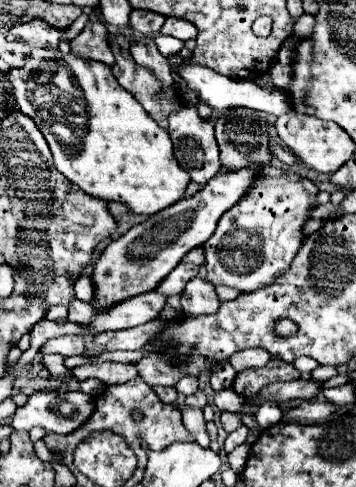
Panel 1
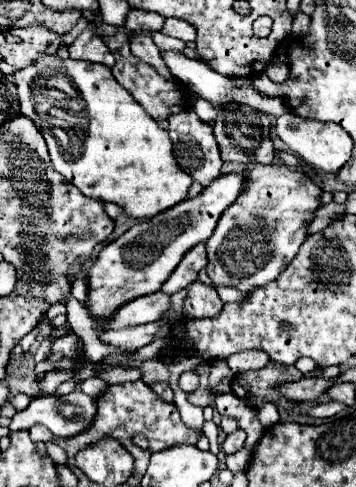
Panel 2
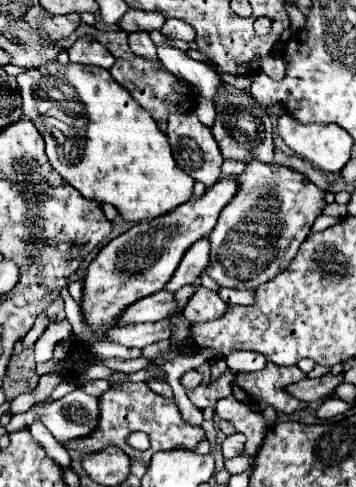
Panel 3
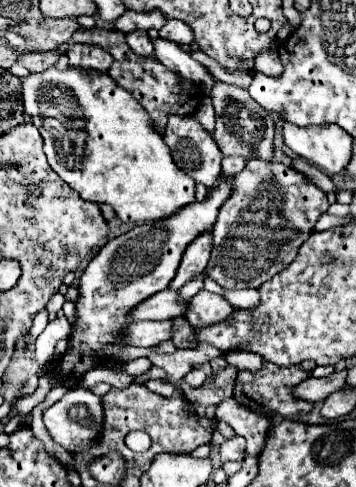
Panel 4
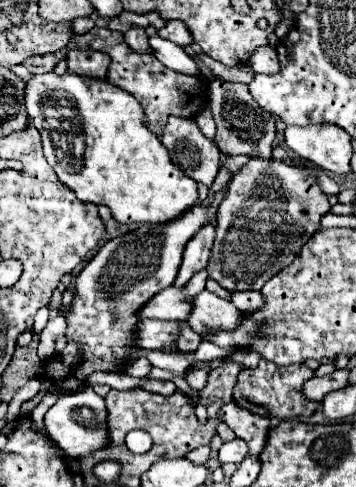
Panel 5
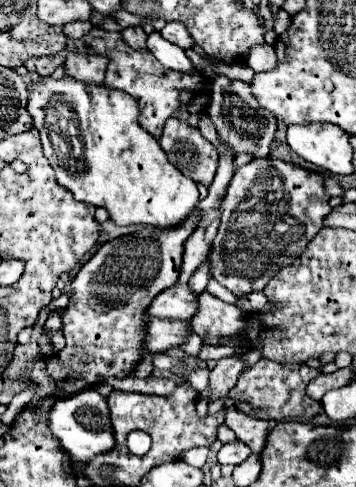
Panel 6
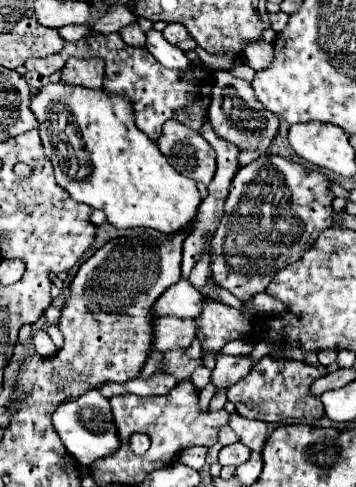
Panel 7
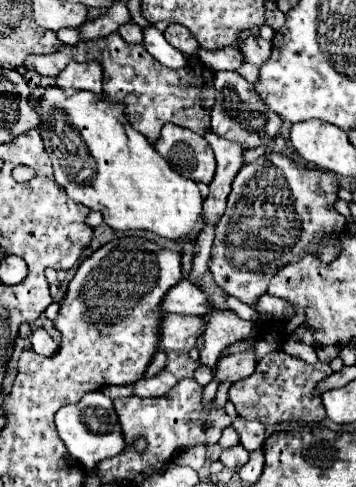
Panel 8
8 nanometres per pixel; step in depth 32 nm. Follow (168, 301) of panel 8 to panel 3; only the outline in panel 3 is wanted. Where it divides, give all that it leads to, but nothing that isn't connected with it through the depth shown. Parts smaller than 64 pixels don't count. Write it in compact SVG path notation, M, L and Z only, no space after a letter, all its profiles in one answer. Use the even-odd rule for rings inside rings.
M160 290L152 296L140 298L134 304L130 304L120 316L116 326L128 326L128 324L140 324L140 322L158 322L168 318L176 310L174 294Z

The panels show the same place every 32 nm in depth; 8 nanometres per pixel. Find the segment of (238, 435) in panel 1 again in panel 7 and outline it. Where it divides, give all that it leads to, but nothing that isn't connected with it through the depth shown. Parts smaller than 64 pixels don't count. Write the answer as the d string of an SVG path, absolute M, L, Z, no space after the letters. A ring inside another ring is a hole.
M234 442L230 446L224 446L218 454L218 462L222 466L240 466L242 462L246 462L250 458L250 450L240 444L240 442Z

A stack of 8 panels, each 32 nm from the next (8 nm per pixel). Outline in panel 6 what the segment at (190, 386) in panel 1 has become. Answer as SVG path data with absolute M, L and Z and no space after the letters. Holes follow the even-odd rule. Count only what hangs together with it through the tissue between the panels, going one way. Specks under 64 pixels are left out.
M194 368L190 374L188 374L188 384L196 390L196 392L202 392L206 386L208 386L208 368Z

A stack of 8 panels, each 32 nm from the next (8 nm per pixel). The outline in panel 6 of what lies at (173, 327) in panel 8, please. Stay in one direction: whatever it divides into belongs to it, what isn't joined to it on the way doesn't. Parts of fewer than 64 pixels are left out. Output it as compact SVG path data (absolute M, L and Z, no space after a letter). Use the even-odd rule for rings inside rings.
M148 318L144 322L144 348L148 352L166 352L170 348L176 348L180 346L188 330L190 322Z

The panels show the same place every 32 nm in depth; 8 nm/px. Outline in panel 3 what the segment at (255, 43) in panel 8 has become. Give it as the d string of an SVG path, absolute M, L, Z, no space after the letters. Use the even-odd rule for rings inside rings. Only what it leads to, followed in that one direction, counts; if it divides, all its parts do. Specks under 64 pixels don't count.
M270 54L268 58L262 60L260 64L262 72L268 74L272 80L282 80L284 78L284 72L286 72L286 66L284 66L284 60L278 56L278 54Z

